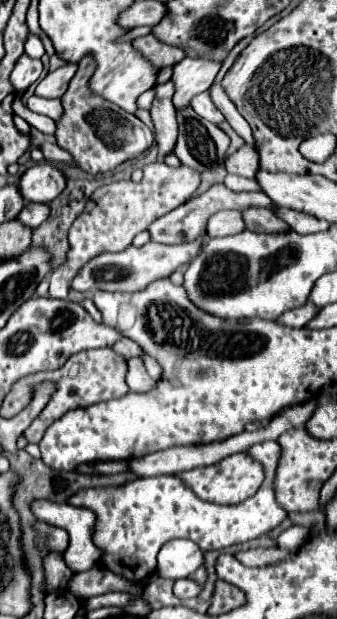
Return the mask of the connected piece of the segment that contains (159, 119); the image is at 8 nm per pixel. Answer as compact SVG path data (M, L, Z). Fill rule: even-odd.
M157 84L155 86L155 100L151 108L151 118L157 132L157 146L159 146L159 160L173 152L177 142L177 120L175 120L175 106L173 106L173 92L175 84Z

